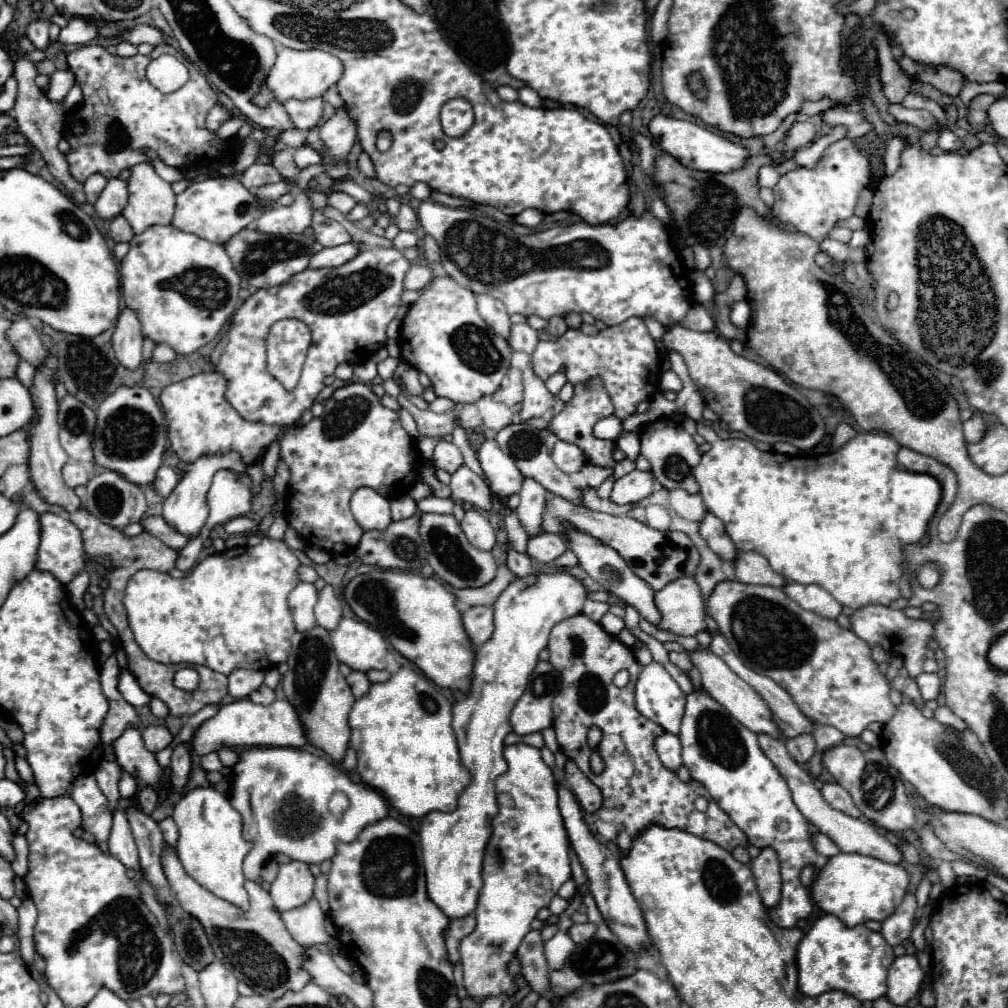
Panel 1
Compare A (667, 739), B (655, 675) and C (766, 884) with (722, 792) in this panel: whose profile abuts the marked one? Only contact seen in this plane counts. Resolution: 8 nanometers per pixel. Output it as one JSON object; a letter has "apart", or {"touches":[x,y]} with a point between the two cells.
{"A":{"touches":[681,749]},"B":{"touches":[682,714]},"C":{"touches":[779,872]}}

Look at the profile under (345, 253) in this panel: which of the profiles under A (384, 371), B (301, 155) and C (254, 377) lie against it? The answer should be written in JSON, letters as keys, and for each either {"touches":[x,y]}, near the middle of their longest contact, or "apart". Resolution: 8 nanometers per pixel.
{"A":"apart","B":"apart","C":{"touches":[337,265]}}

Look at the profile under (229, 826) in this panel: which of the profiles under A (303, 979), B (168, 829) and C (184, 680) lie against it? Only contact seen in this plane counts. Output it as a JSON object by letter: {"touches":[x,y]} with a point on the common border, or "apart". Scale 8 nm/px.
{"A":{"touches":[211,891]},"B":{"touches":[178,832]},"C":"apart"}

